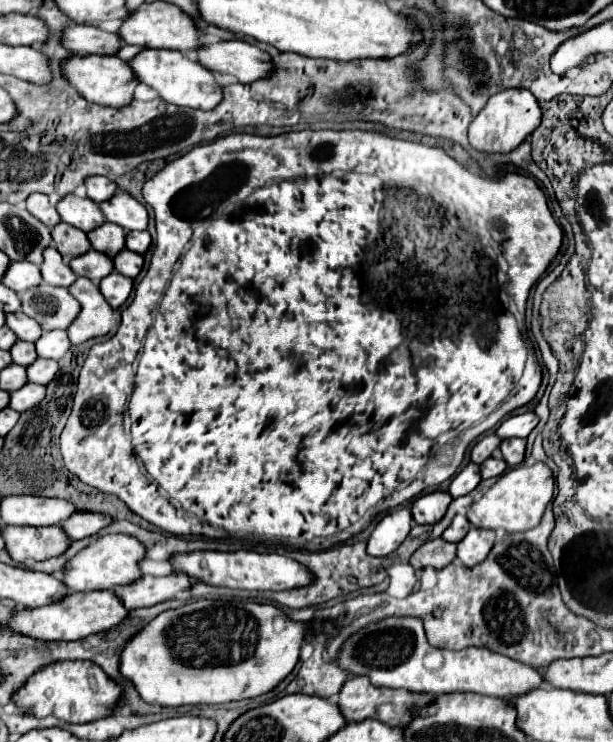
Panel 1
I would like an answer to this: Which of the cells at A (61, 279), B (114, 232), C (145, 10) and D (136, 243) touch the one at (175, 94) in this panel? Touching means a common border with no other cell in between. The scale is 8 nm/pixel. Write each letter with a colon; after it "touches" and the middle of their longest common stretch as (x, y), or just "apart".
A: apart
B: apart
C: touches (169, 48)
D: apart

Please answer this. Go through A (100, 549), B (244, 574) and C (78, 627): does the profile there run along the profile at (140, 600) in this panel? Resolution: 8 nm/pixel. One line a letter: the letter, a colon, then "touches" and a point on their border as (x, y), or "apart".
A: touches (130, 583)
B: touches (186, 573)
C: touches (122, 600)

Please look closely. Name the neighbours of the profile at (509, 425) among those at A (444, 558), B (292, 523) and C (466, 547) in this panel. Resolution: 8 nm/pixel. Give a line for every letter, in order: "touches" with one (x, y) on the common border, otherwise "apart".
A: apart
B: touches (500, 422)
C: apart

